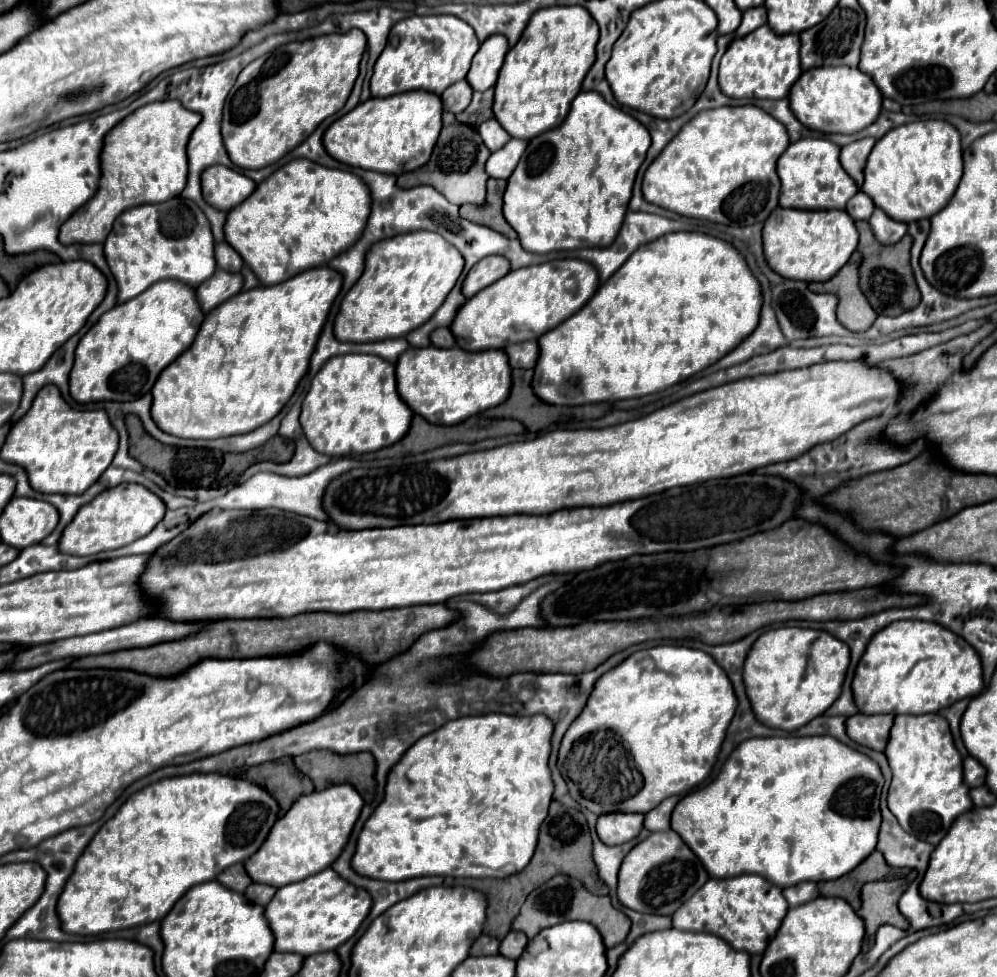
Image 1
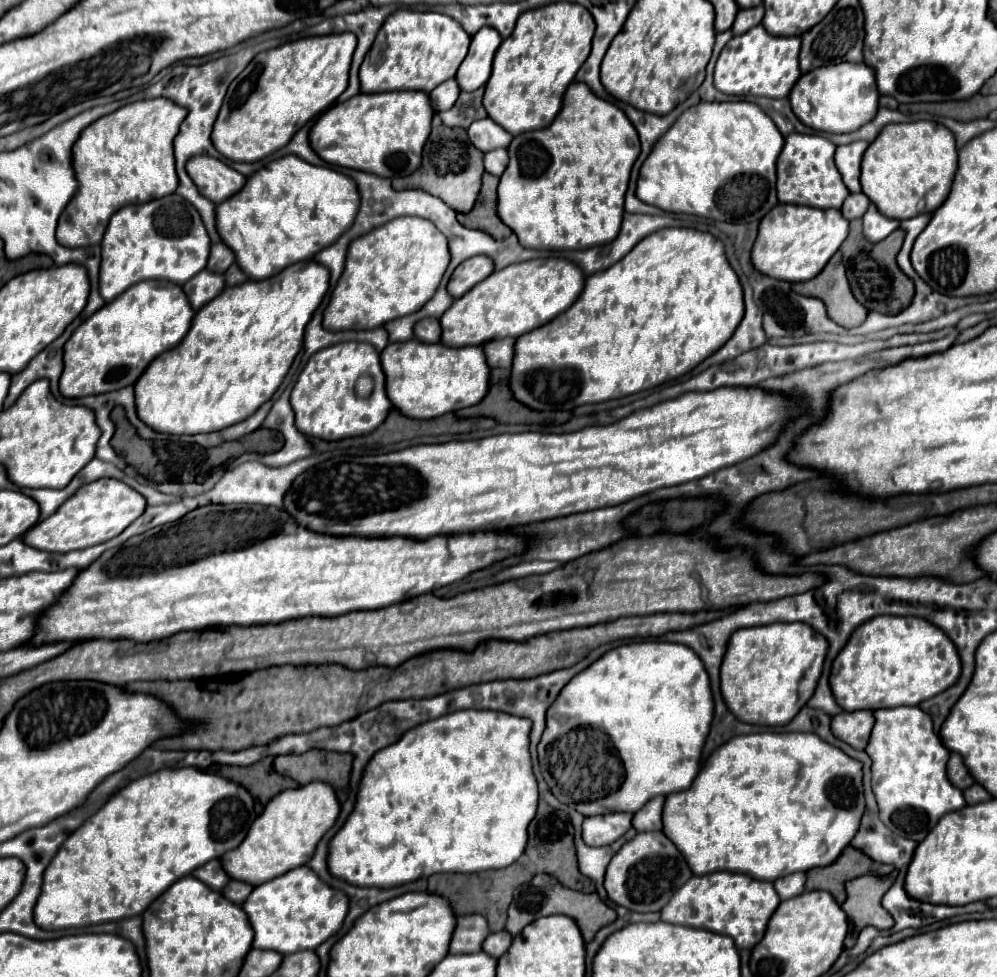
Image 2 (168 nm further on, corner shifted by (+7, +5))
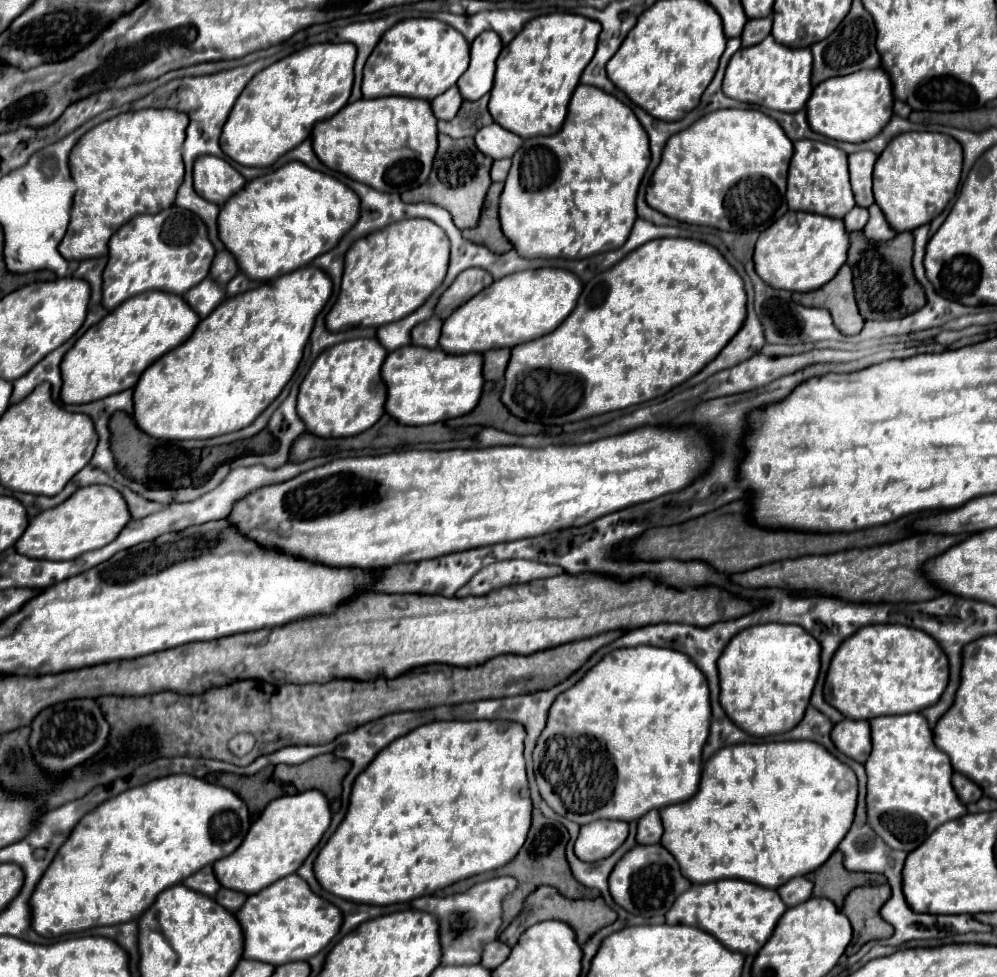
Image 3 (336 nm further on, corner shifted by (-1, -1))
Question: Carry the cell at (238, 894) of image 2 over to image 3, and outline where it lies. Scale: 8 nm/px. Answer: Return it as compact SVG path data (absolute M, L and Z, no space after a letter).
M220 888L220 892L216 892L216 902L218 904L222 904L228 912L232 912L232 914L236 914L238 910L240 910L240 906L244 904L244 900L246 900L246 894L242 894L242 892L236 892L236 890L228 890L228 888Z

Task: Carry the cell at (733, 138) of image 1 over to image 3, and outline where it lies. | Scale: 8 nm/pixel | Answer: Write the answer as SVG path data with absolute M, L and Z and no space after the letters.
M720 110L702 116L668 140L646 200L686 224L730 232L764 232L788 212L786 172L794 154L782 126L760 110Z

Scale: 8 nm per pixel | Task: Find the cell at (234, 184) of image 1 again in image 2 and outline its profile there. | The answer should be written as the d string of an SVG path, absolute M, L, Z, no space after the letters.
M212 156L190 158L186 170L194 184L198 186L200 194L212 200L214 204L220 204L228 200L232 194L240 192L246 182L246 178L240 172Z

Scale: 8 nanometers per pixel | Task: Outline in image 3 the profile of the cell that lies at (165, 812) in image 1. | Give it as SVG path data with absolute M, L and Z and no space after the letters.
M188 774L124 790L90 810L56 852L30 898L32 930L48 938L136 920L164 888L232 854L248 828L248 808L232 790Z

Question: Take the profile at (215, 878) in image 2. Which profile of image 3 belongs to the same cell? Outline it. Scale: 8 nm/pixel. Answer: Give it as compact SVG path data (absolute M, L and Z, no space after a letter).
M212 866L202 868L200 872L194 872L194 874L188 876L188 880L184 880L182 884L184 884L186 888L192 888L192 890L196 890L196 892L200 892L200 894L210 896L210 898L214 898L214 894L216 894L218 888L220 888L218 880L214 878Z

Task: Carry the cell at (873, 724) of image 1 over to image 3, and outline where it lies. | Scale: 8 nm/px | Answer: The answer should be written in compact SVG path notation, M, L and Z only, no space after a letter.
M844 718L832 728L830 738L844 756L856 762L864 764L866 758L870 756L872 740L870 740L870 724L866 720Z

